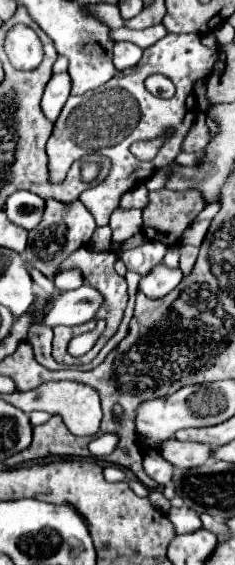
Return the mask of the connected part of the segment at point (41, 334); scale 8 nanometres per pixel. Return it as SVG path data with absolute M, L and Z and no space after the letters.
M31 325L29 327L29 343L35 349L35 359L49 369L63 369L63 365L55 363L55 359L51 357L51 339L53 339L53 331L49 327L41 327L41 325Z

